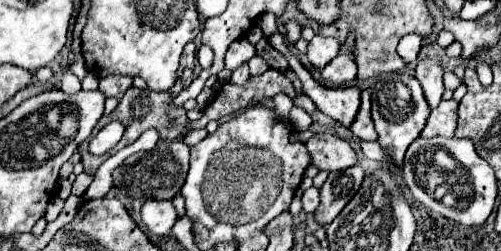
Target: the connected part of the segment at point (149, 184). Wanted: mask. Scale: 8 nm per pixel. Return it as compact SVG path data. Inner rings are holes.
M170 141L164 149L158 143L158 147L152 149L148 155L134 153L114 171L116 187L132 199L150 199L150 197L172 199L184 185L184 179L188 173L188 157L190 157L190 147L184 141Z

